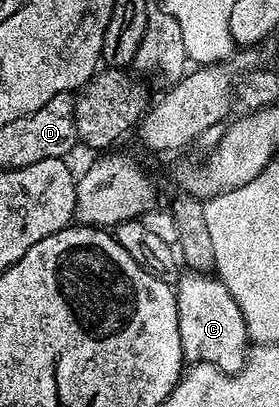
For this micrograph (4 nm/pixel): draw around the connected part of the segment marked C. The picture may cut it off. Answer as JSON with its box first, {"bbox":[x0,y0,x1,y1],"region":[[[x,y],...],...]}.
{"bbox":[174,273,250,374],"region":[[[181,273],[174,289],[178,304],[178,332],[185,359],[192,364],[209,362],[226,374],[237,374],[244,366],[250,339],[234,297],[211,273]]]}

